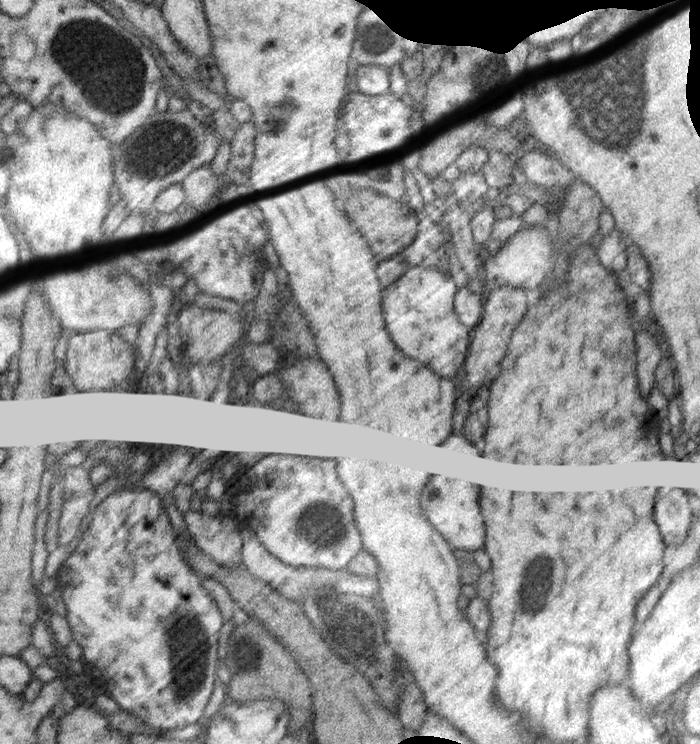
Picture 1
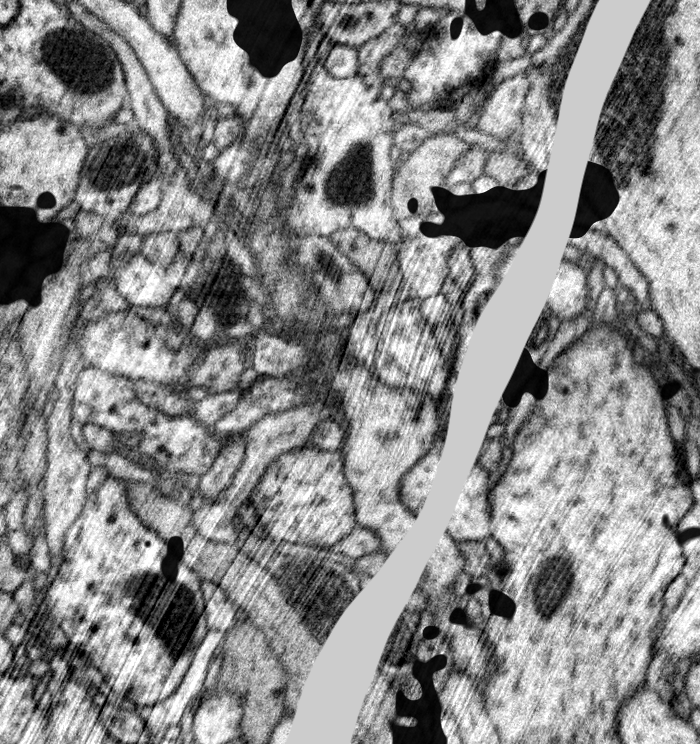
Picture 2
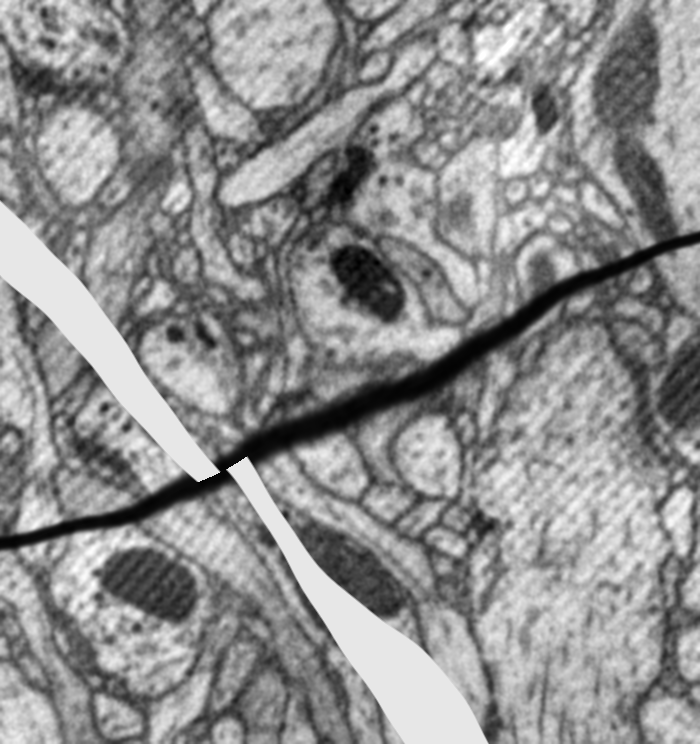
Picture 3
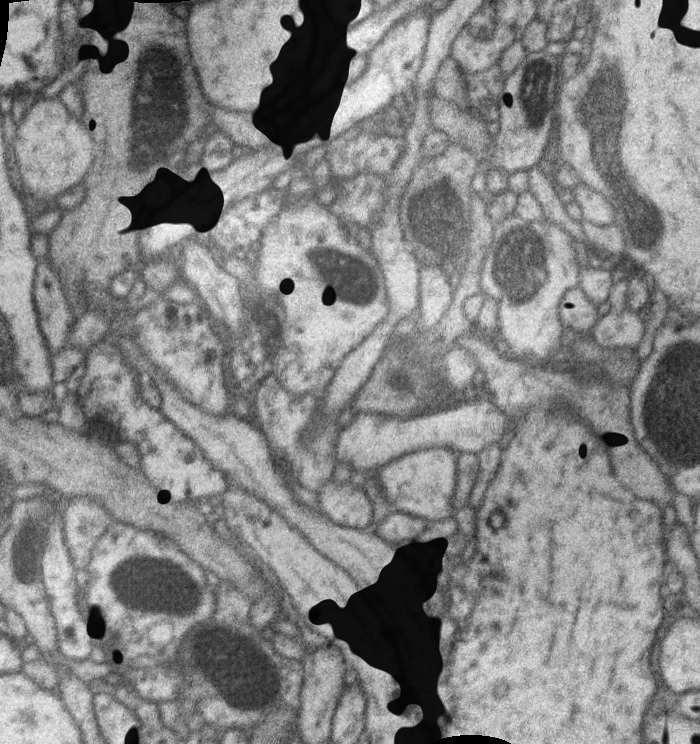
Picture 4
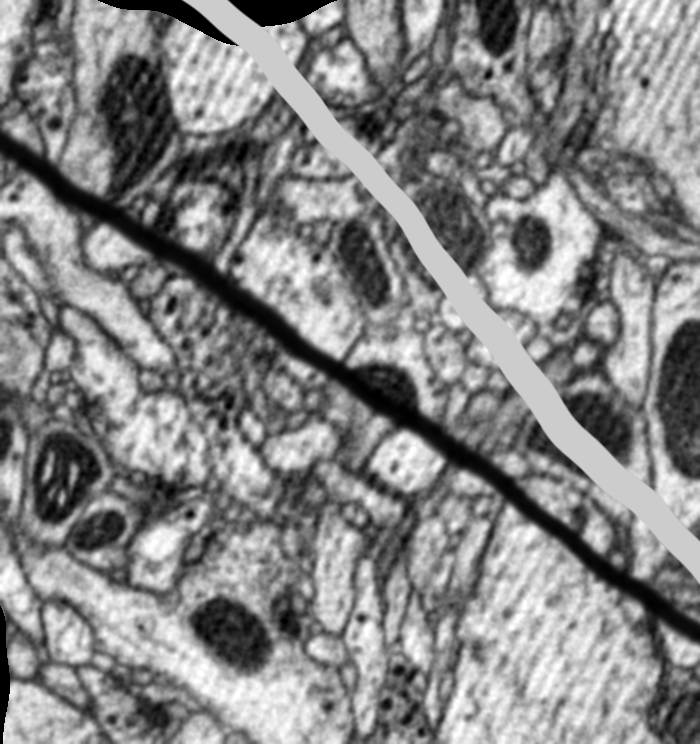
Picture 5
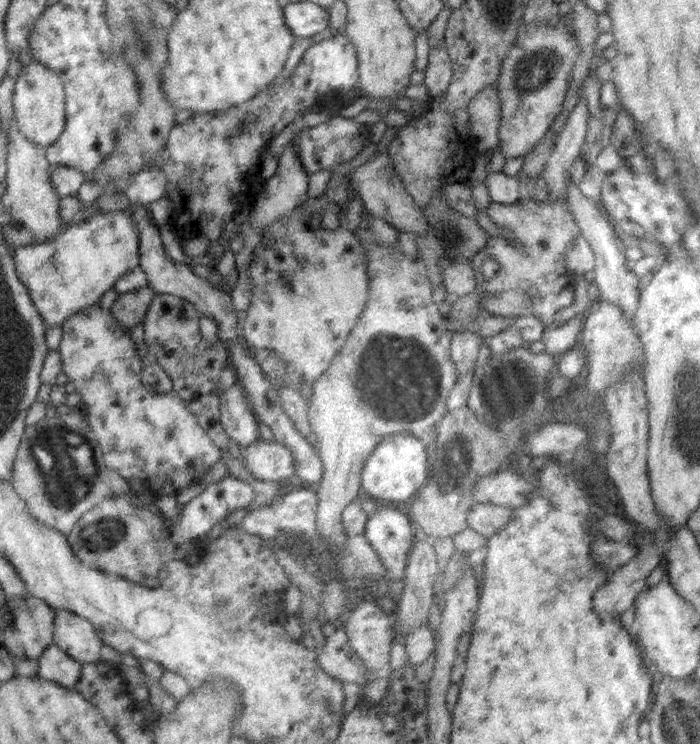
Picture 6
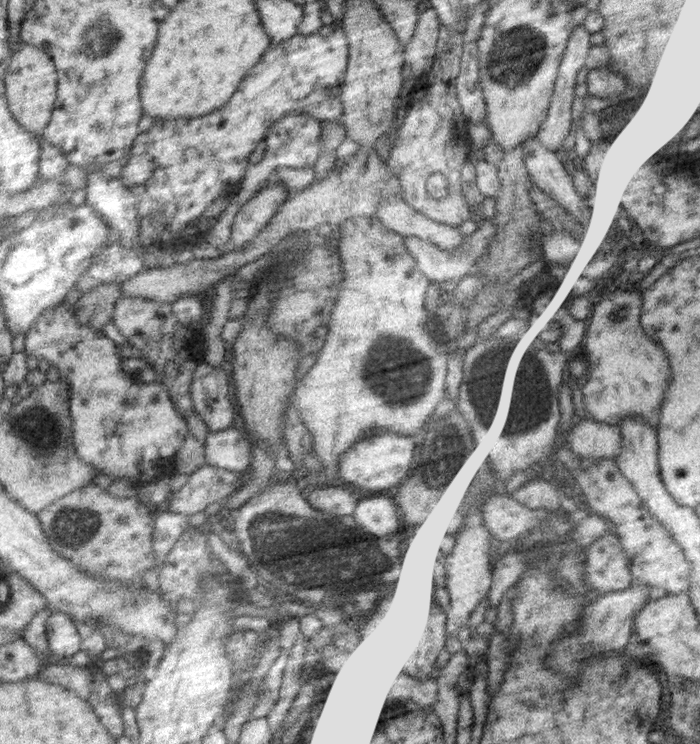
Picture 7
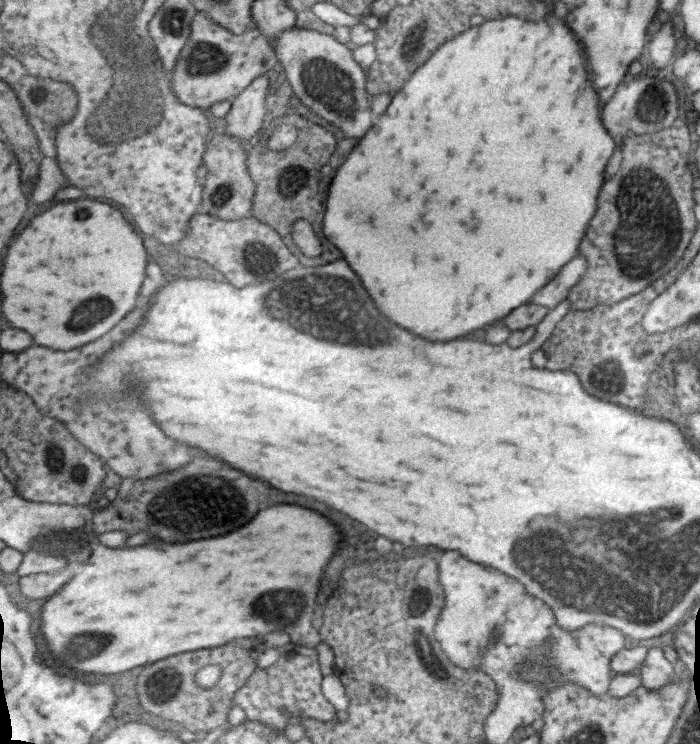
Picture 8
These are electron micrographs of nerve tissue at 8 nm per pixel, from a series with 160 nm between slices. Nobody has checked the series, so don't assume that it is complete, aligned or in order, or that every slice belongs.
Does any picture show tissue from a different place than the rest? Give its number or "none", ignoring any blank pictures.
8

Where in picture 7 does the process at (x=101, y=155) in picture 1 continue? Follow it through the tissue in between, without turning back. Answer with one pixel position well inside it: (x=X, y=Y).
(x=31, y=82)

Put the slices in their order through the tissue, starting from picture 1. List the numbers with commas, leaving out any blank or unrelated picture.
1, 2, 3, 4, 5, 6, 7

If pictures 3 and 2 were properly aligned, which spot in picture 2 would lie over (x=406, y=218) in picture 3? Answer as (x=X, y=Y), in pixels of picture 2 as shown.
(x=358, y=207)

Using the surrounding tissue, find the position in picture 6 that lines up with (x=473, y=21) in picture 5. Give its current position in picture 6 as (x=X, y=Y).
(x=468, y=24)

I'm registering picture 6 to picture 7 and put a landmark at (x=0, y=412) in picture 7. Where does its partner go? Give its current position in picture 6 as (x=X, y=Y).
(x=26, y=425)

